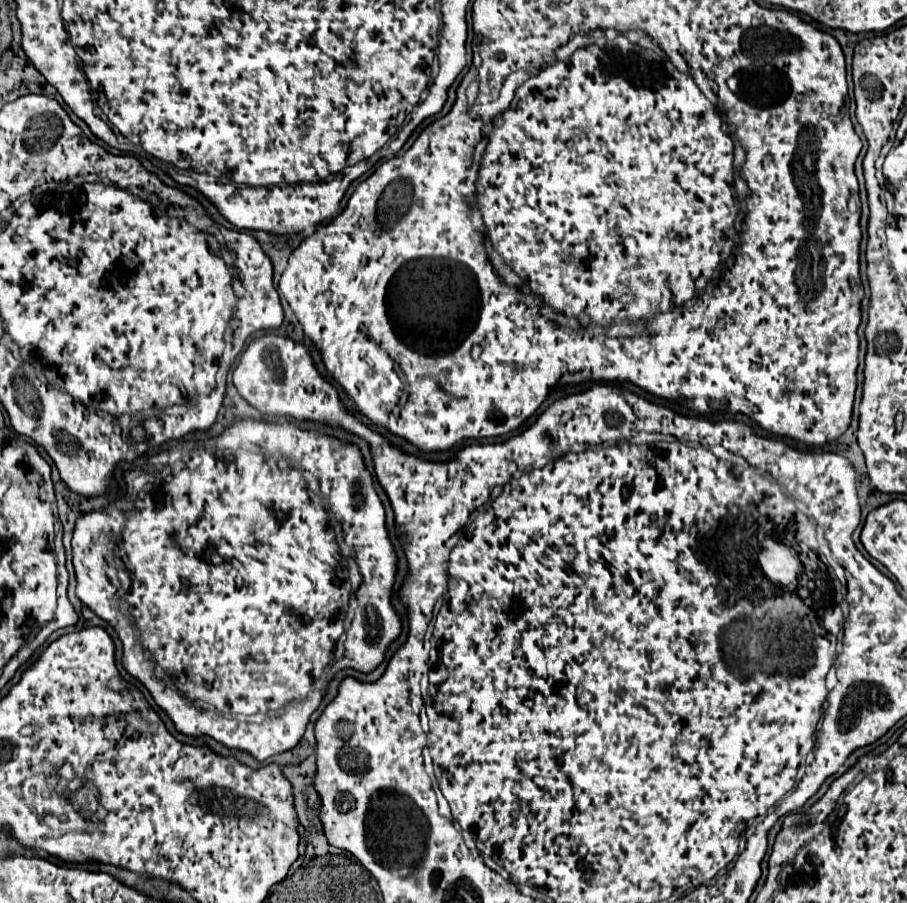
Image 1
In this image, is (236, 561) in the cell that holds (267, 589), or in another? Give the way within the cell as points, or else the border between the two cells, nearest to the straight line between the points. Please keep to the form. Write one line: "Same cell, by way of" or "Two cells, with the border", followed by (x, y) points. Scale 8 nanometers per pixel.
Same cell, by way of (261, 581), (252, 577)

